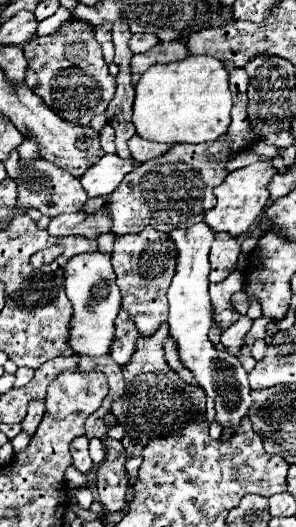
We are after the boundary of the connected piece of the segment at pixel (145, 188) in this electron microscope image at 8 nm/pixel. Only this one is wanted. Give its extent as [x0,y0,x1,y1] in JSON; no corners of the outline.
[106,82,256,234]

